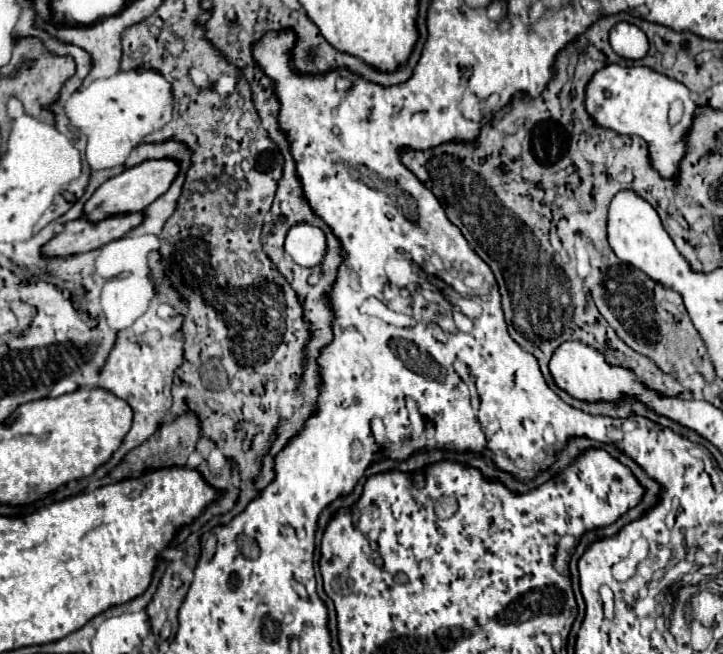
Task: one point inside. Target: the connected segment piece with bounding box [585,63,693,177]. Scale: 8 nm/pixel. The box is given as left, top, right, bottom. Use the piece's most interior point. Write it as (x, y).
(630, 100)

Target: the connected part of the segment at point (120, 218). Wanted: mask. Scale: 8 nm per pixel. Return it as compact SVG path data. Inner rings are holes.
M141 213L115 215L99 223L89 223L85 219L65 223L63 231L57 233L51 241L47 241L47 245L43 245L43 257L71 257L99 249L123 237L139 223L141 223Z

